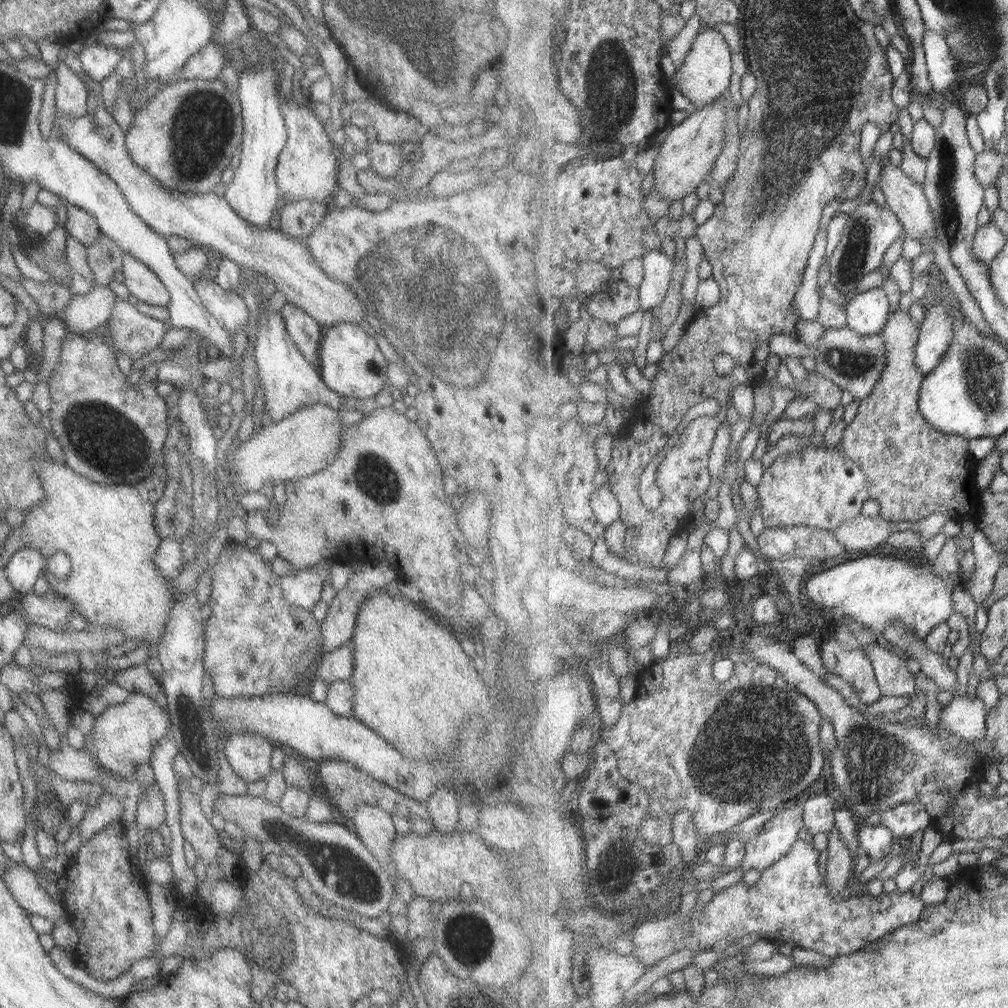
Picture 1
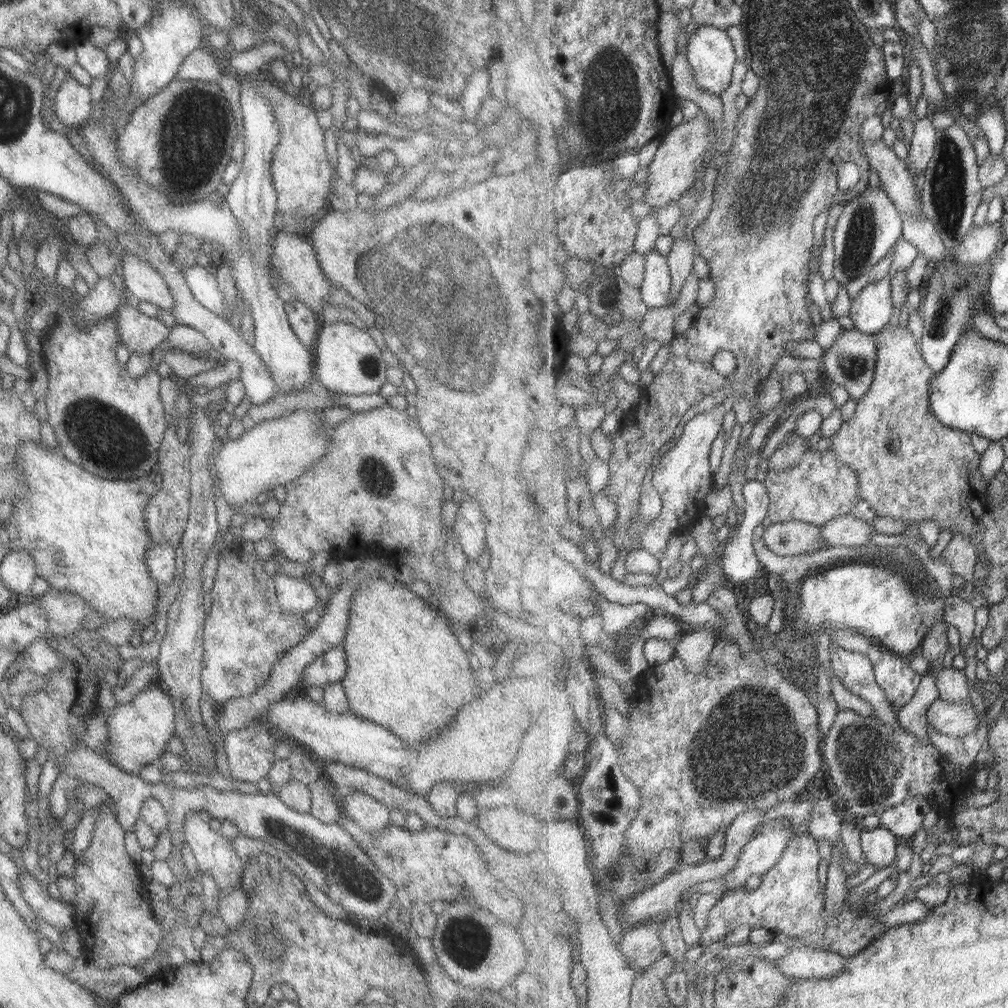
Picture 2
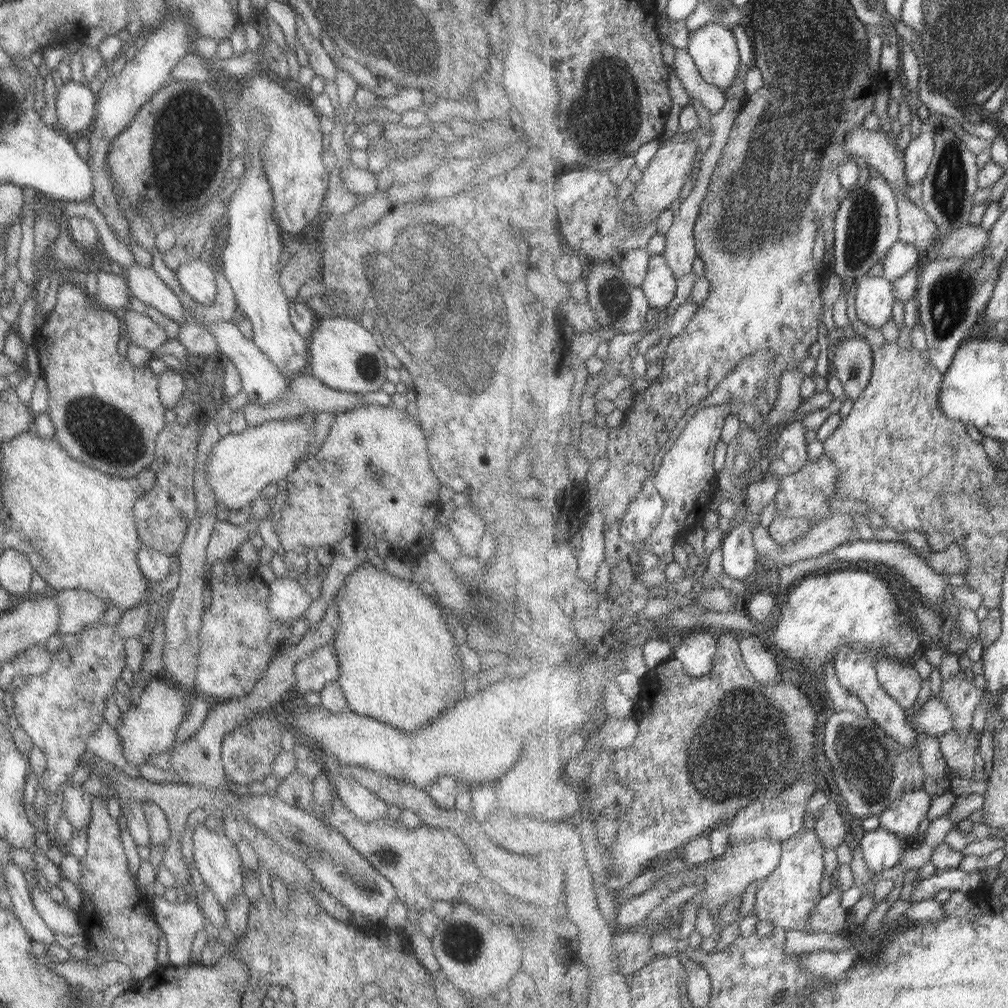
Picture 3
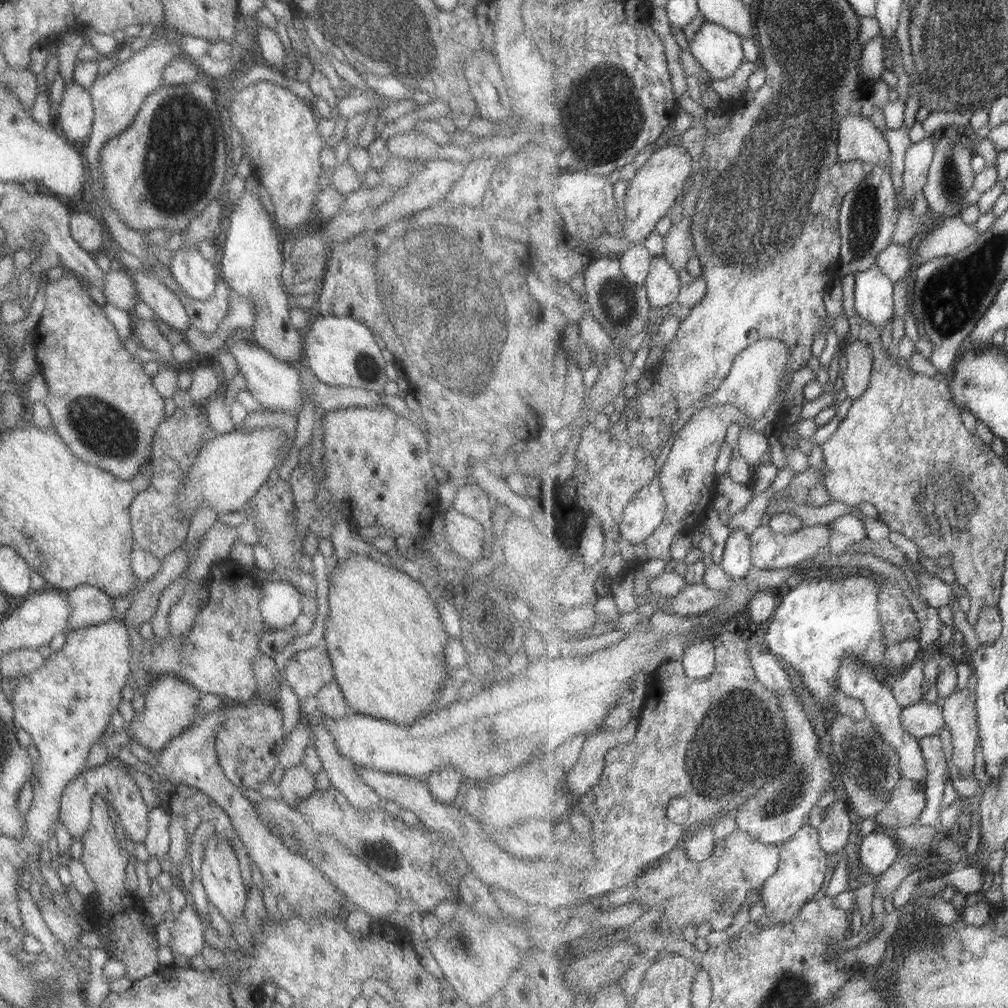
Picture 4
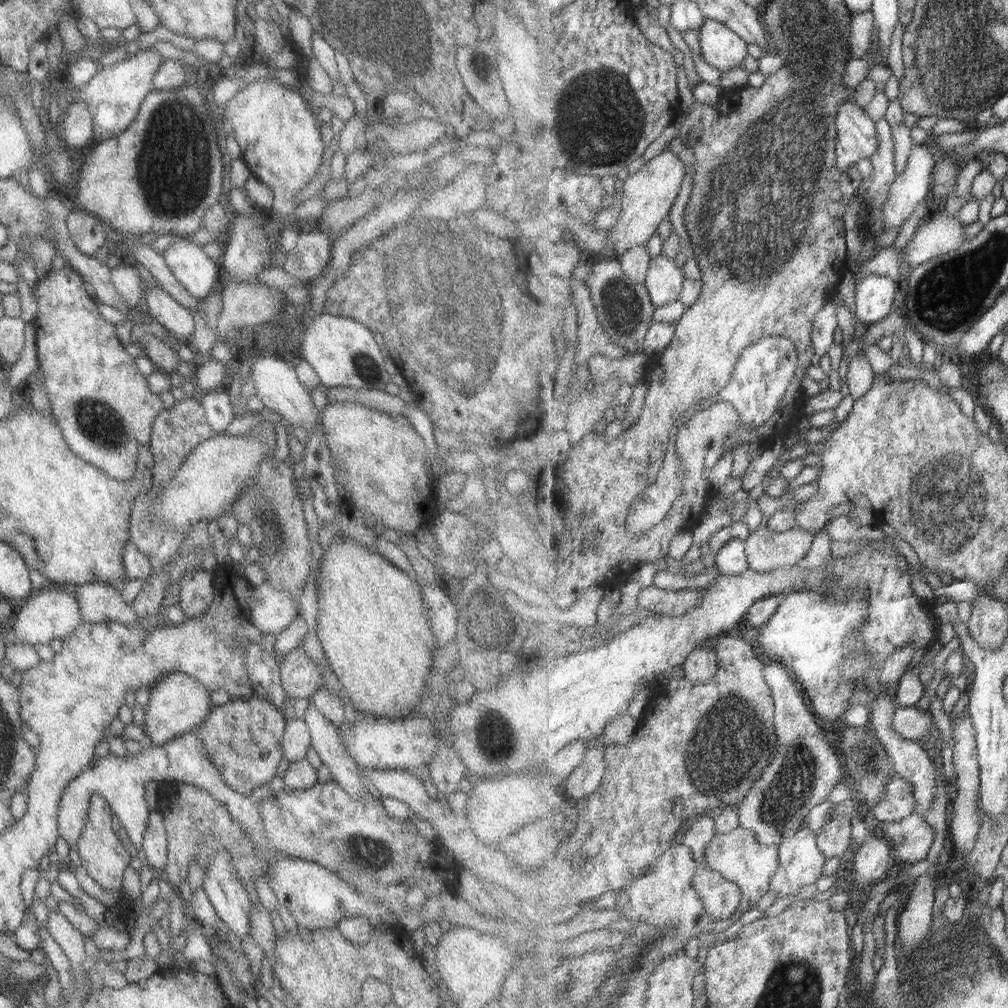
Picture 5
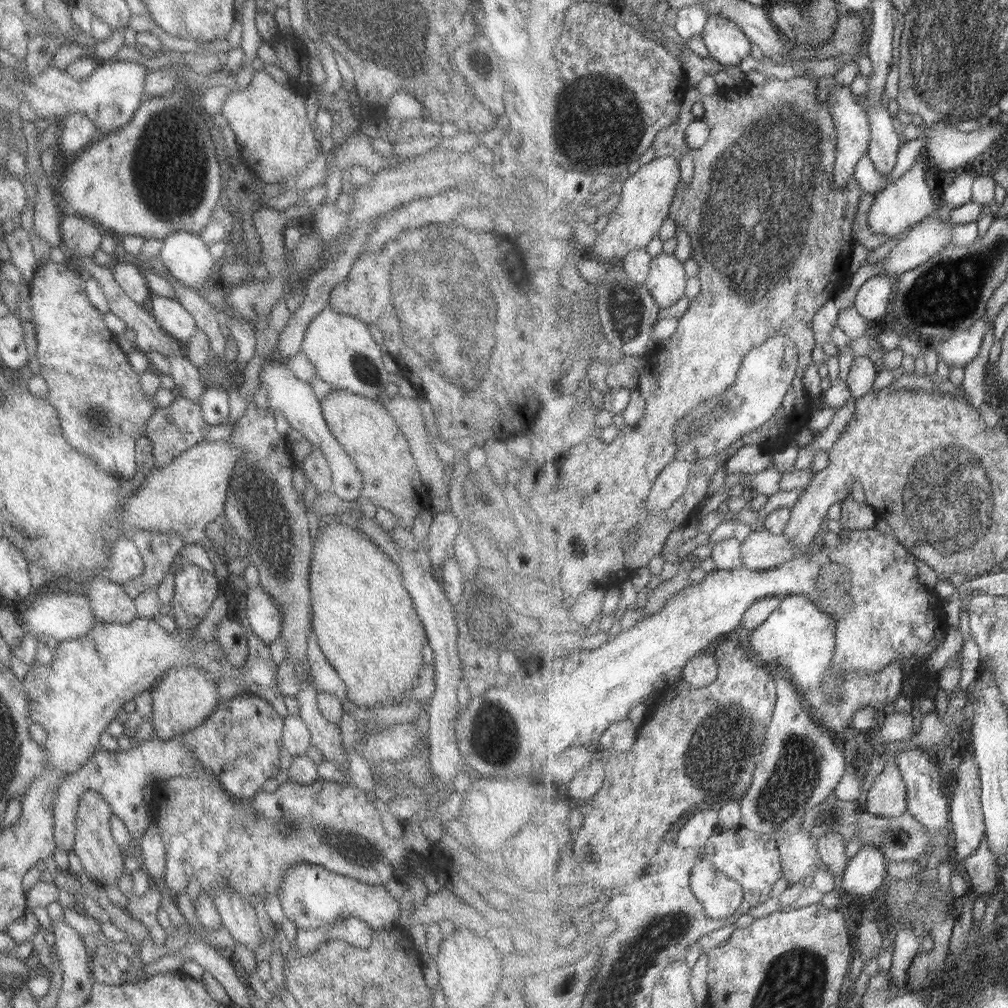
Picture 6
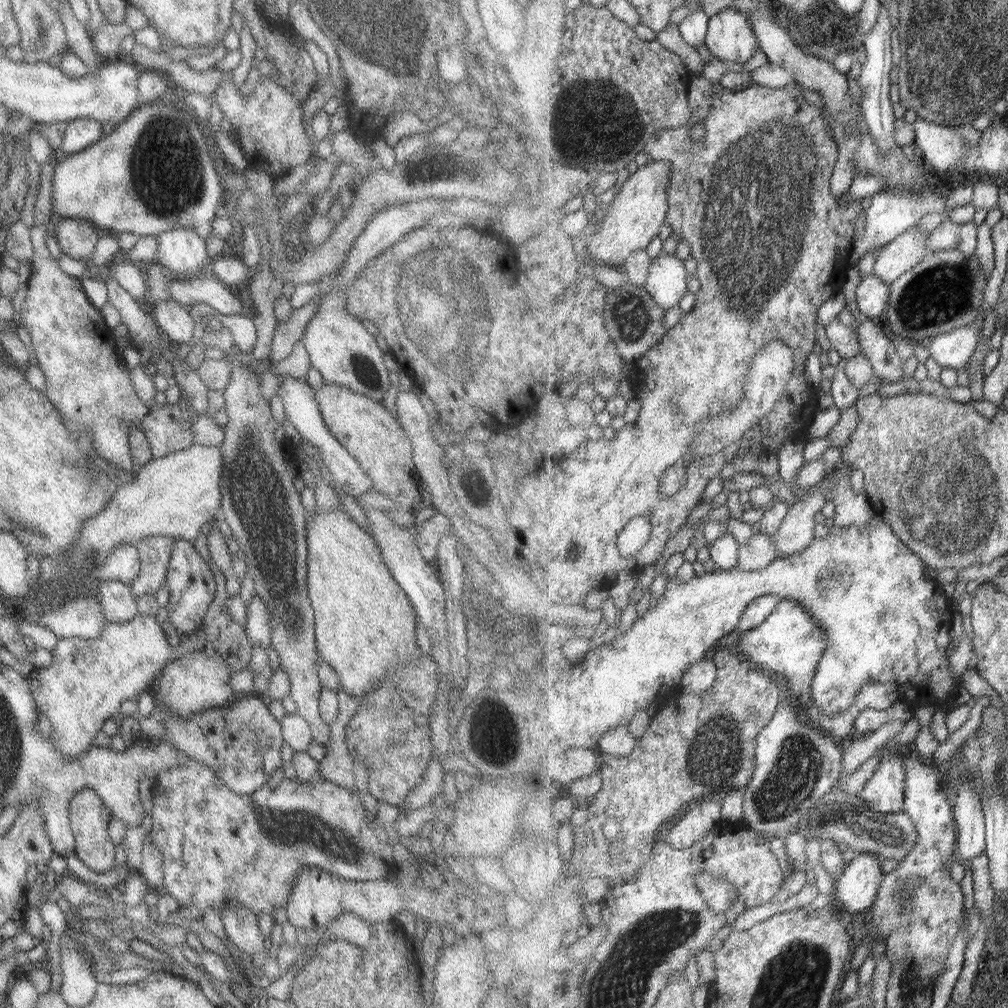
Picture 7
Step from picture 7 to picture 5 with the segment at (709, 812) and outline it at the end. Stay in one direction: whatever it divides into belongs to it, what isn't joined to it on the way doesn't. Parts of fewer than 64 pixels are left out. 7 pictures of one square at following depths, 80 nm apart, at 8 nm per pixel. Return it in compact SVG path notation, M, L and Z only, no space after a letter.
M703 814L692 821L687 827L687 832L682 837L682 845L692 850L694 860L699 864L706 861L706 850L716 836L717 814Z

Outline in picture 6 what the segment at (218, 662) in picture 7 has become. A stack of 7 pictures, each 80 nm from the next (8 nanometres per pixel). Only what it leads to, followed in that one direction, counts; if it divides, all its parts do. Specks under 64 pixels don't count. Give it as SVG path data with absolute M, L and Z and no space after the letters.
M198 666L170 668L160 676L149 691L152 700L149 717L152 729L155 730L156 738L159 740L174 738L199 726L218 705L214 680Z

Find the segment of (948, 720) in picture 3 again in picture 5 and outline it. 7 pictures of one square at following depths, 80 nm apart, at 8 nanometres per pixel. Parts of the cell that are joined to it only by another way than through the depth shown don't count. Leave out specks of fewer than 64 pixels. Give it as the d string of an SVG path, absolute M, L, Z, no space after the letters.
M899 707L896 710L893 726L905 738L912 741L925 740L929 730L935 724L935 716L931 710L917 710L915 707Z

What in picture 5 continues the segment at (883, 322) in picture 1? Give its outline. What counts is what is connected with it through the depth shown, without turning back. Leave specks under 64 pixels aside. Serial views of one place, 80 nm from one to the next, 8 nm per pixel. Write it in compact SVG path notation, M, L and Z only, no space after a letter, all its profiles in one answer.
M876 274L859 279L854 296L857 320L871 324L887 318L901 300L901 286L891 278Z

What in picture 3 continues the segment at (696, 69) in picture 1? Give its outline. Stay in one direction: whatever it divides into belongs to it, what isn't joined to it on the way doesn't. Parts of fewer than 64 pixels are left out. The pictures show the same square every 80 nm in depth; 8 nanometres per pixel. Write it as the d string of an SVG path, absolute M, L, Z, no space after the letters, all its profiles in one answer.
M711 23L693 31L686 53L695 59L709 84L723 91L735 82L741 58L737 40L725 25Z

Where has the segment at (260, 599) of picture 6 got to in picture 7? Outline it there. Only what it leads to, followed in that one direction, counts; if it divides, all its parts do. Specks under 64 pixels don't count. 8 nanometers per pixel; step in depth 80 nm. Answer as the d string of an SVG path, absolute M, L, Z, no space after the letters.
M253 595L246 601L246 616L244 633L247 640L253 645L262 646L267 649L270 646L271 623L264 602L257 595Z

